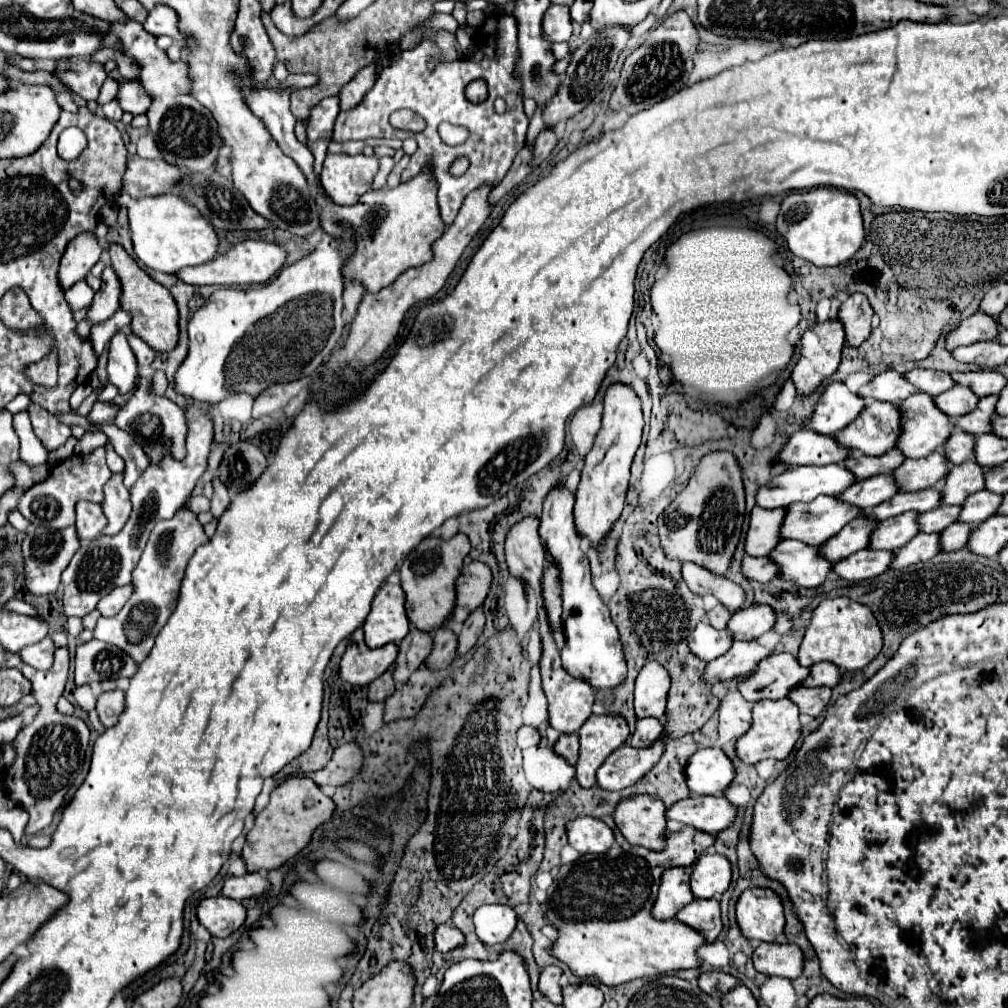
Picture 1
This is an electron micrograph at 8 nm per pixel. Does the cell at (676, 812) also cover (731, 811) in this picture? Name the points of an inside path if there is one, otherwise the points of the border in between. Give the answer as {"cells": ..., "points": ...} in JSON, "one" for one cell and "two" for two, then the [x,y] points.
{"cells":"one","points":[[679,815],[702,815]]}

